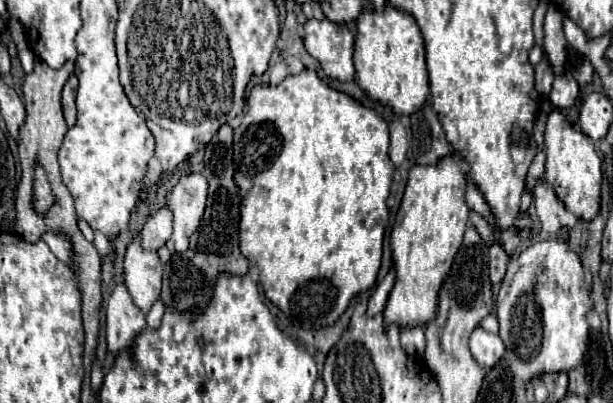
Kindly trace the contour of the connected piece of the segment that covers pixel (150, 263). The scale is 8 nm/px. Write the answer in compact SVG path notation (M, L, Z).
M139 236L125 252L125 286L141 312L149 312L159 300L163 264L157 252L143 252Z

